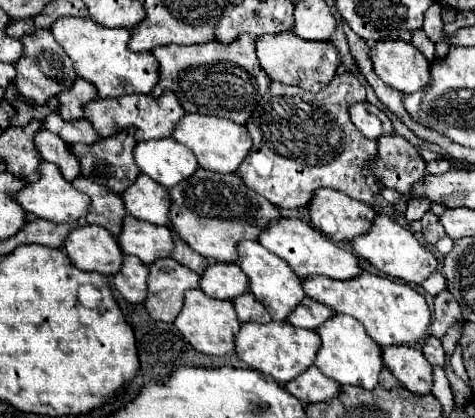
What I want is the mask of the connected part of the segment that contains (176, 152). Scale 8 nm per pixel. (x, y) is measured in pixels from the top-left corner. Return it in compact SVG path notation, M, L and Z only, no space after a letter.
M172 137L138 143L134 149L134 159L142 173L166 189L192 177L192 173L200 167L196 155Z

